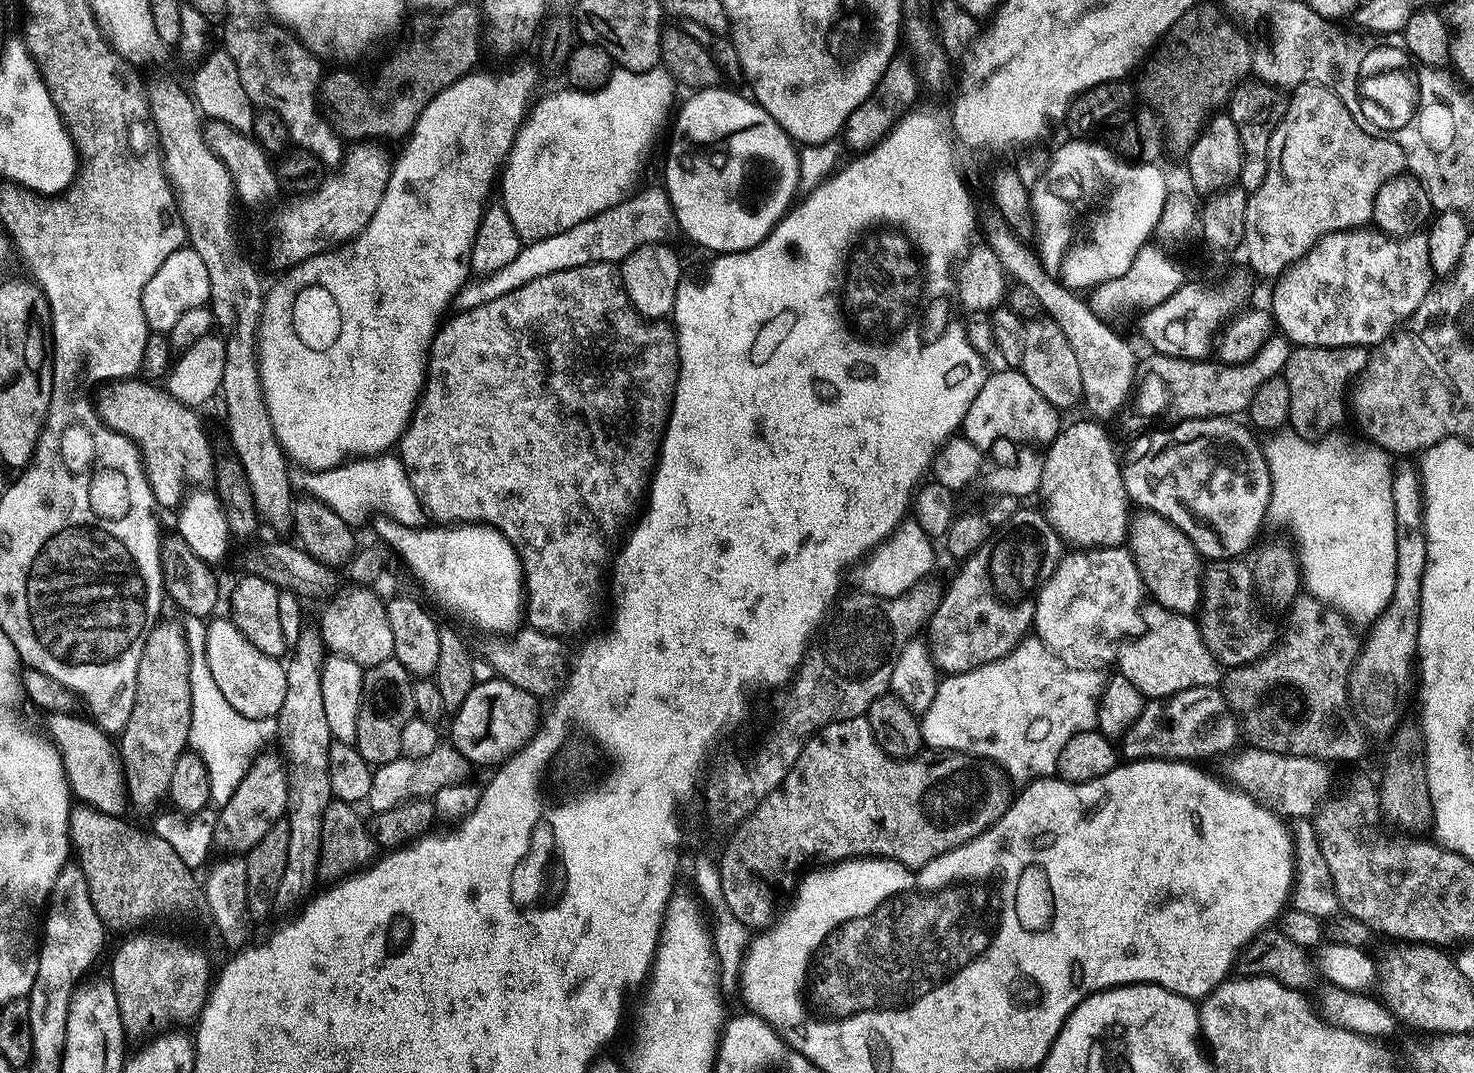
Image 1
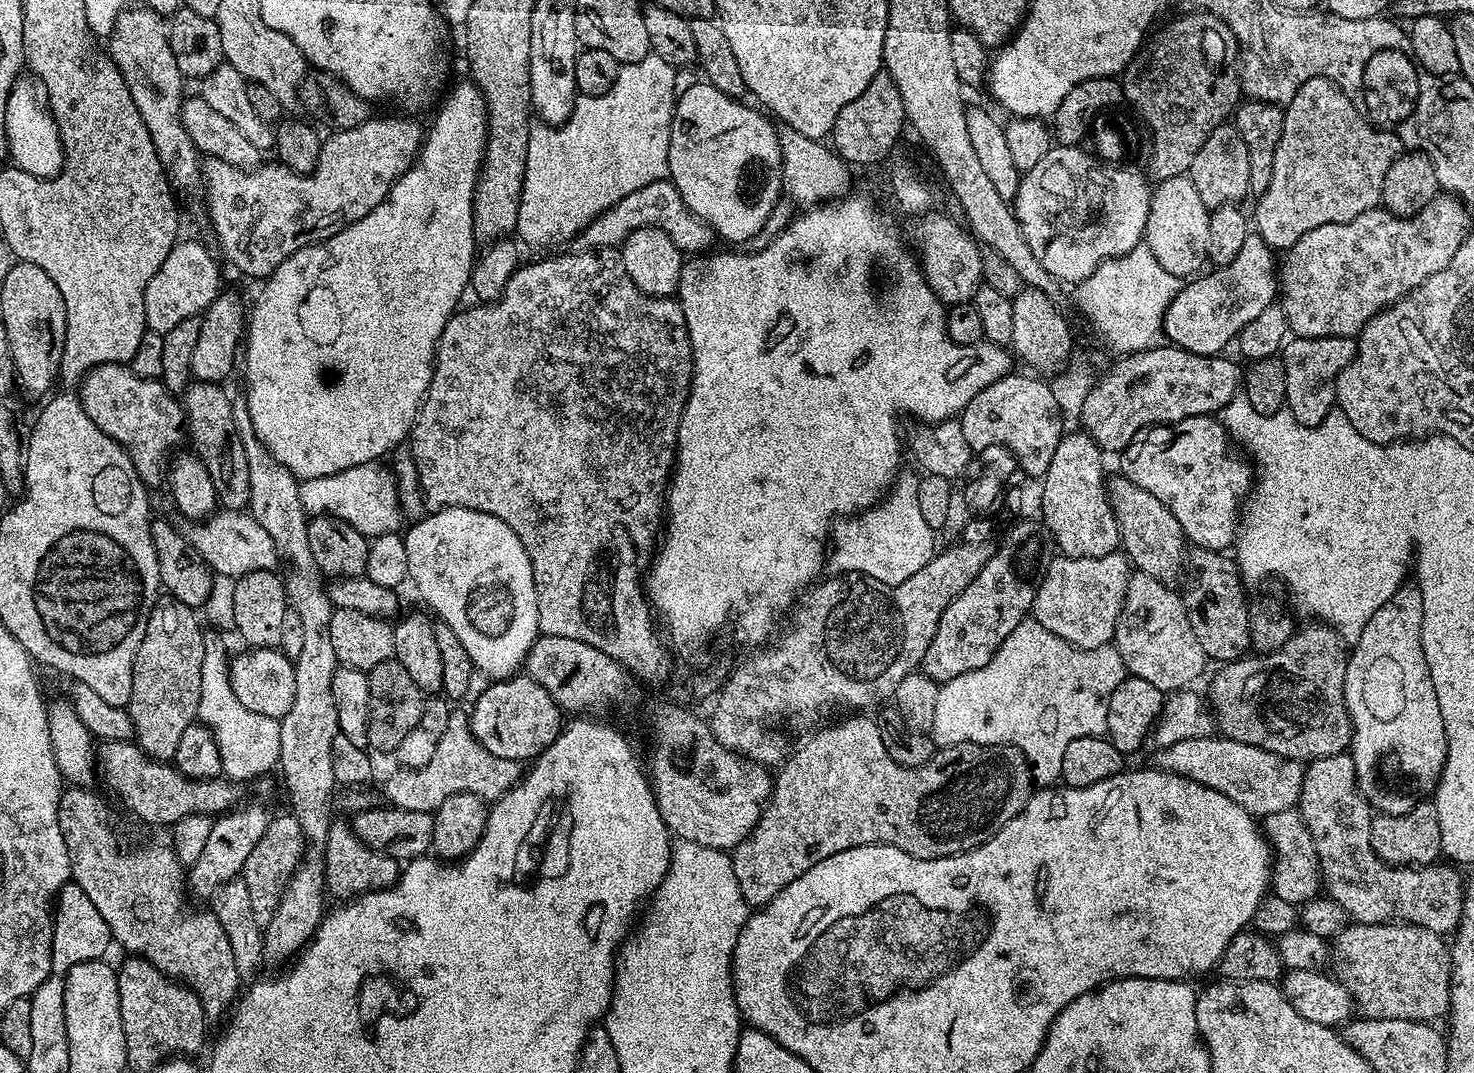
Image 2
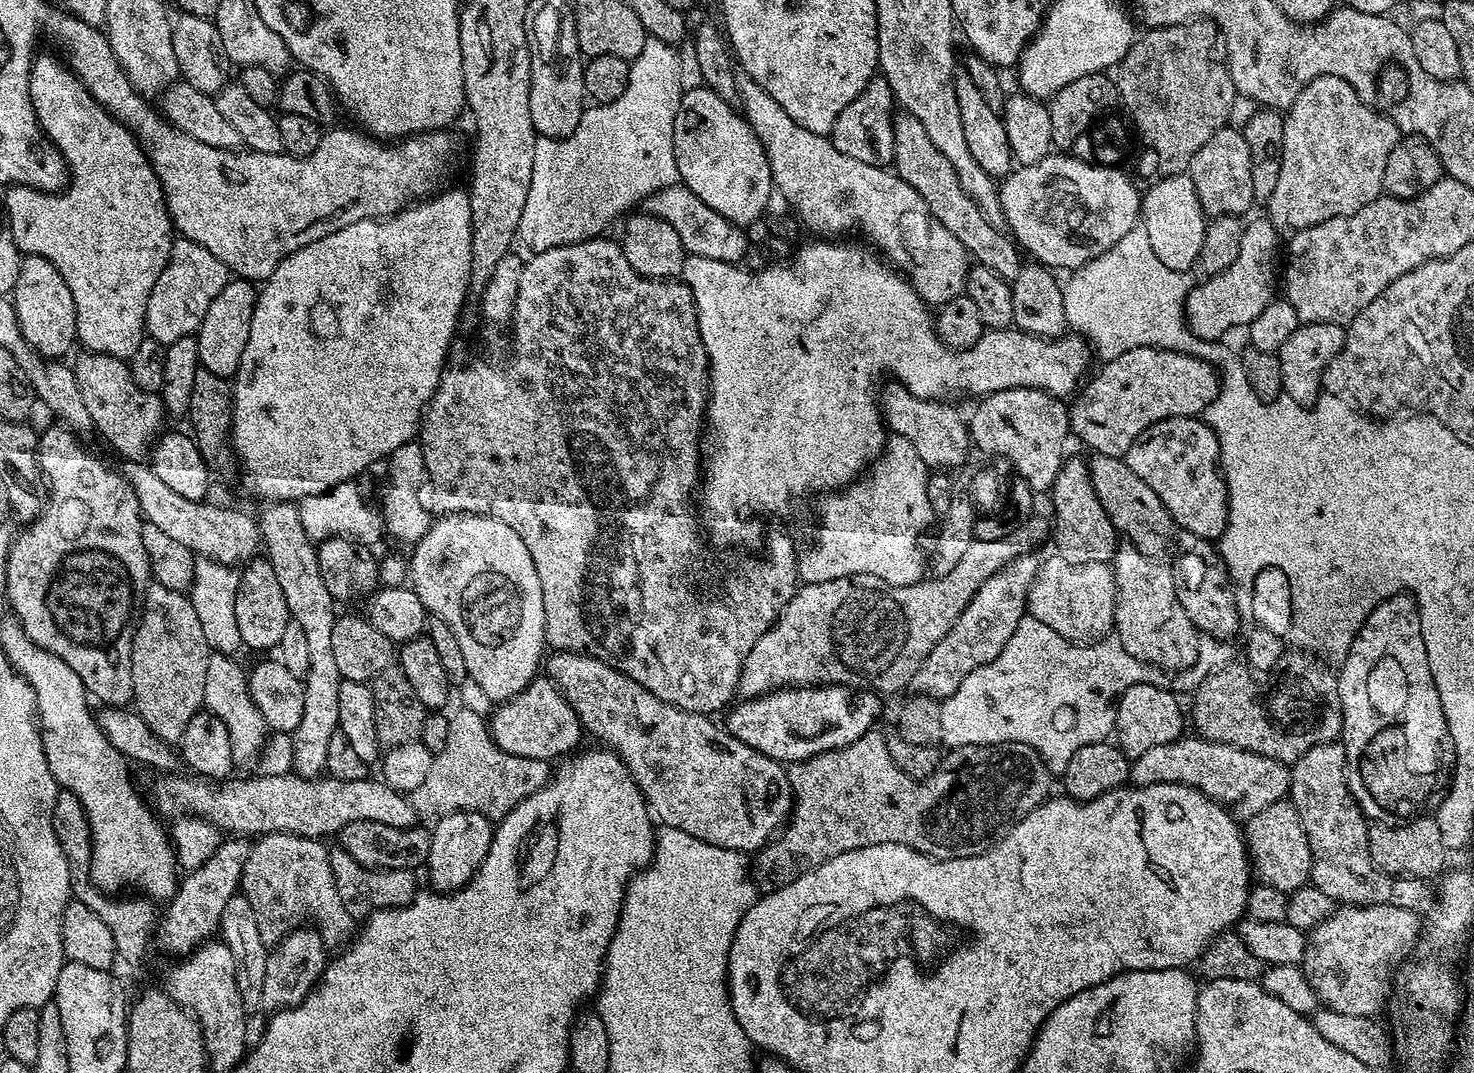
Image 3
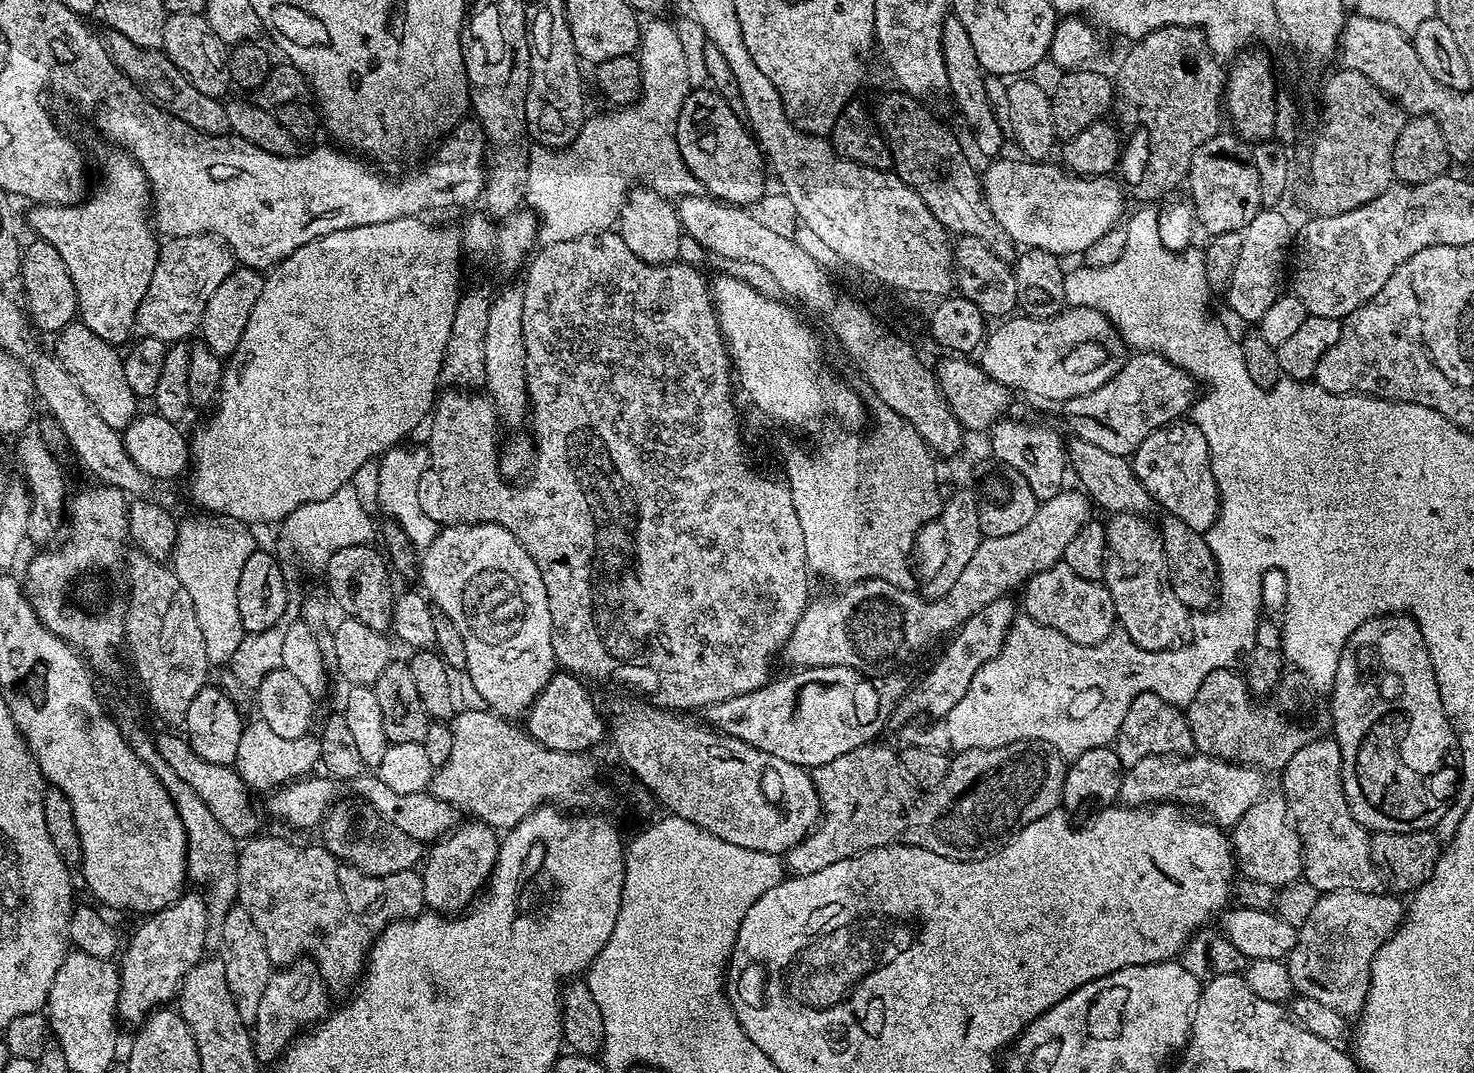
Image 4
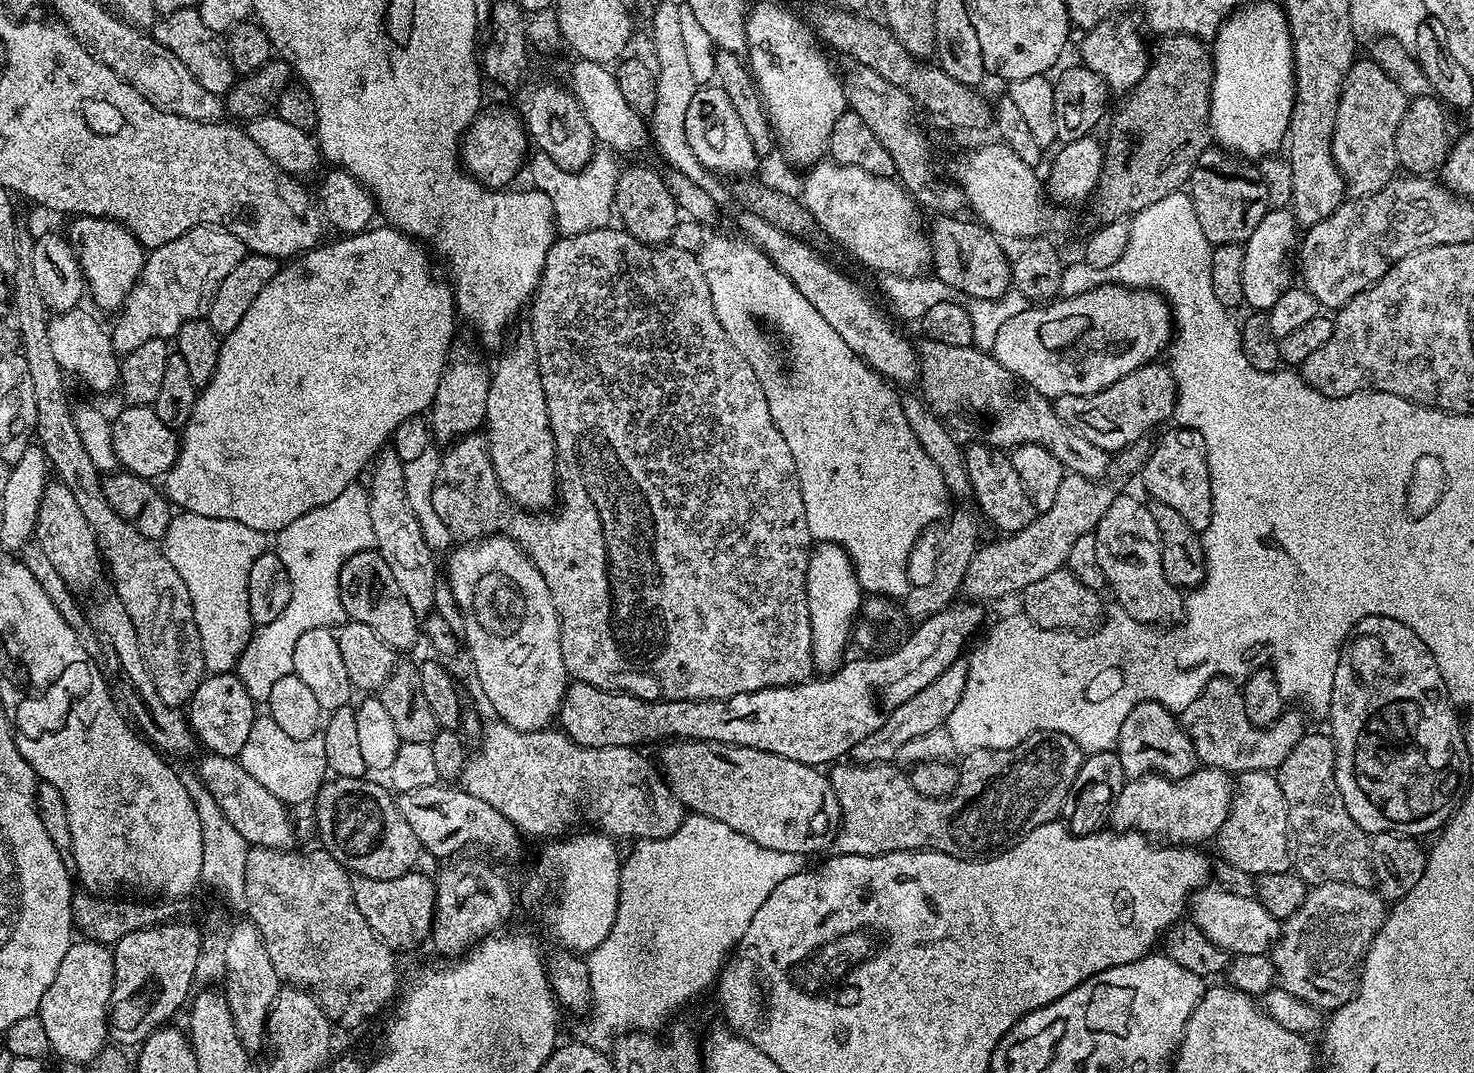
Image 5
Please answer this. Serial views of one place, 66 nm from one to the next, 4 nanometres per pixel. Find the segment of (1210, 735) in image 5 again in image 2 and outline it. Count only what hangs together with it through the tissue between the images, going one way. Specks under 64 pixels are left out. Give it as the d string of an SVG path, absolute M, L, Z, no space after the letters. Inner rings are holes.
M1308 622L1305 628L1297 627L1281 648L1275 648L1273 652L1263 654L1252 654L1247 658L1229 660L1221 663L1220 668L1212 676L1212 681L1208 684L1206 691L1206 700L1210 705L1210 711L1214 717L1215 727L1219 735L1226 739L1232 739L1234 742L1246 743L1248 746L1260 747L1262 750L1270 751L1284 759L1290 759L1299 762L1311 762L1318 758L1326 758L1330 754L1339 752L1348 752L1352 743L1352 720L1348 717L1348 707L1344 701L1344 679L1346 678L1346 666L1348 665L1348 652L1342 643L1340 634L1329 628L1323 622Z

